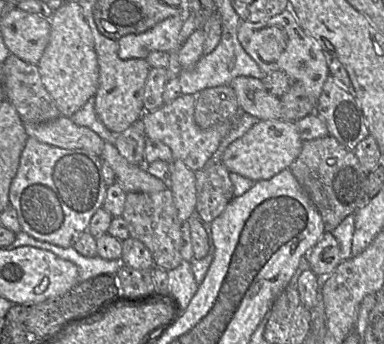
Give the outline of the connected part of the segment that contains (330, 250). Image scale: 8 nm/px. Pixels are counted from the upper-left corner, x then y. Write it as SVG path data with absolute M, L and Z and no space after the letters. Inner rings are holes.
M325 232L306 257L309 269L320 279L330 275L342 262L338 241L331 232Z

